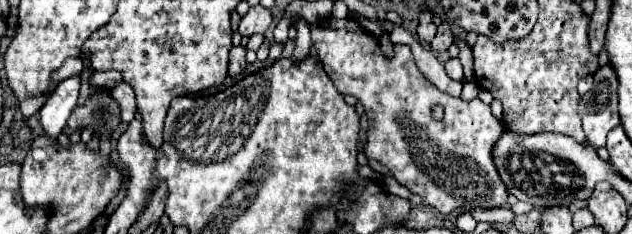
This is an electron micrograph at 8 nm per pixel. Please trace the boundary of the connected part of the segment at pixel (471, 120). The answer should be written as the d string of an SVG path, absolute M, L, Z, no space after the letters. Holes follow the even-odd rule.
M331 18L319 20L309 24L311 32L315 30L333 30L337 34L347 34L349 40L313 40L323 68L333 80L335 88L345 96L351 94L359 100L359 104L365 108L367 120L369 120L369 130L367 130L367 144L365 144L365 156L369 160L377 160L379 164L387 166L397 178L399 184L409 188L411 192L419 194L425 204L441 212L443 216L451 216L455 208L463 208L463 212L469 212L471 208L497 208L507 204L507 188L501 182L495 166L493 166L493 156L491 150L497 142L497 138L503 132L503 124L491 114L491 108L483 104L479 98L465 102L461 98L449 96L441 90L437 90L415 66L413 52L405 44L395 46L395 58L387 60L379 48L379 40L375 42L369 38L363 30L361 24L353 18L345 18L345 22L331 22ZM433 104L441 104L445 108L445 116L441 122L435 122L431 118L431 108Z

